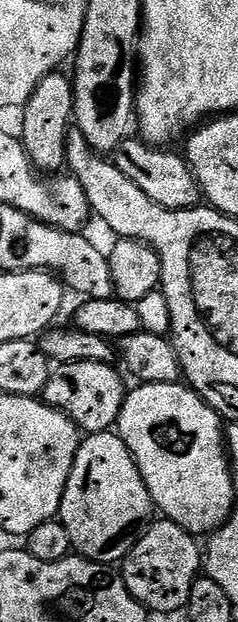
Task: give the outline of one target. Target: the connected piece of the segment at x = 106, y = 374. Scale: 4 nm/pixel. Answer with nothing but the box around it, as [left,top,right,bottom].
[43,362,127,433]

